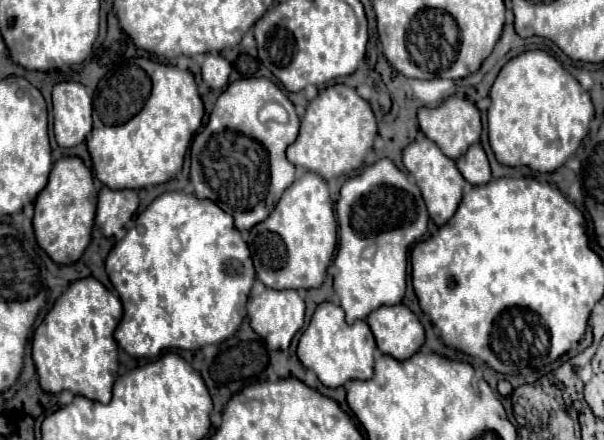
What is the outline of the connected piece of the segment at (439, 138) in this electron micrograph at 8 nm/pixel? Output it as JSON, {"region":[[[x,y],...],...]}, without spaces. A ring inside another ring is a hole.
{"region":[[[451,96],[433,110],[421,108],[417,112],[417,120],[419,120],[421,132],[429,140],[433,140],[443,150],[443,154],[449,156],[451,160],[457,160],[459,156],[463,156],[471,144],[479,142],[479,136],[481,136],[481,114],[479,114],[477,106],[473,102],[469,102],[467,98]]]}

